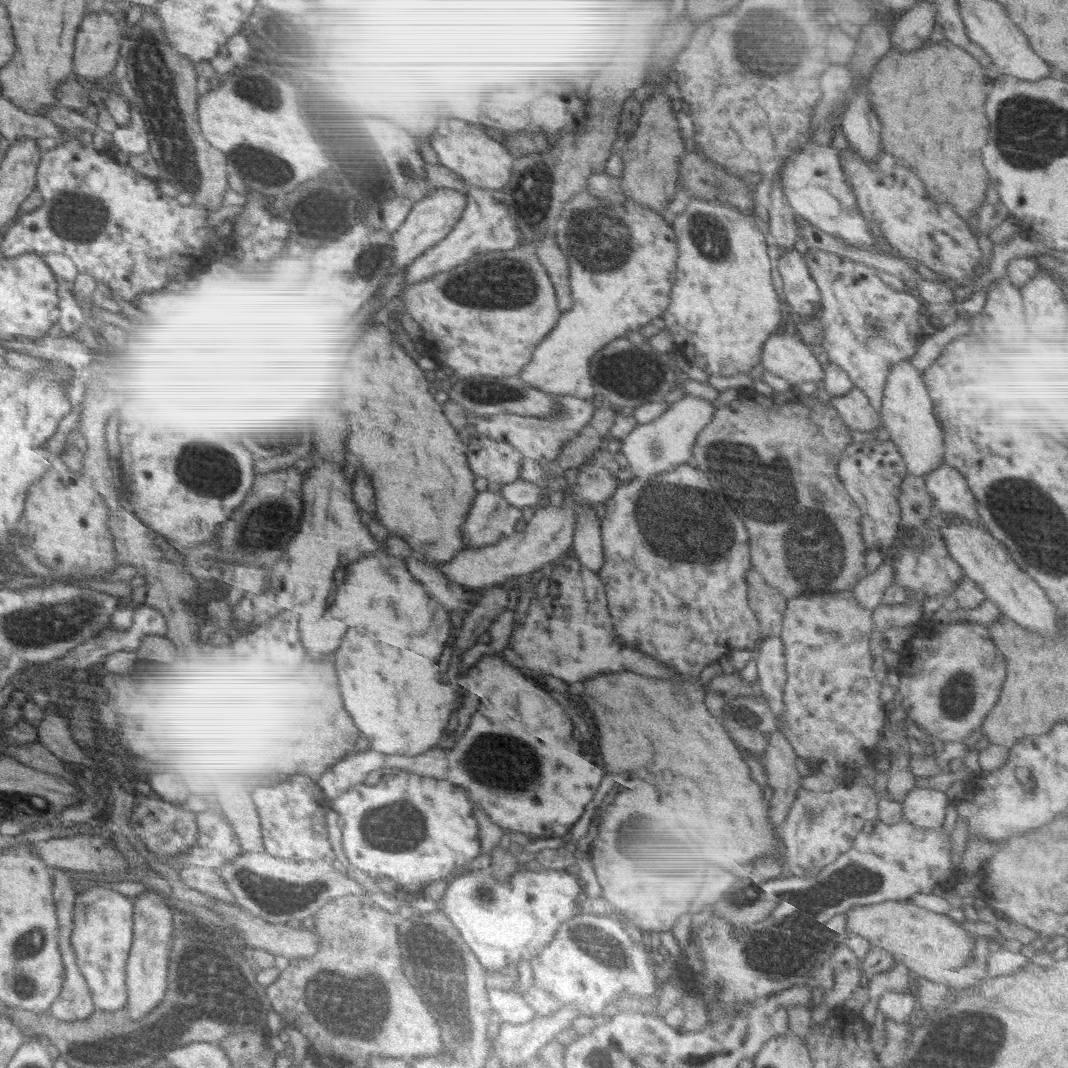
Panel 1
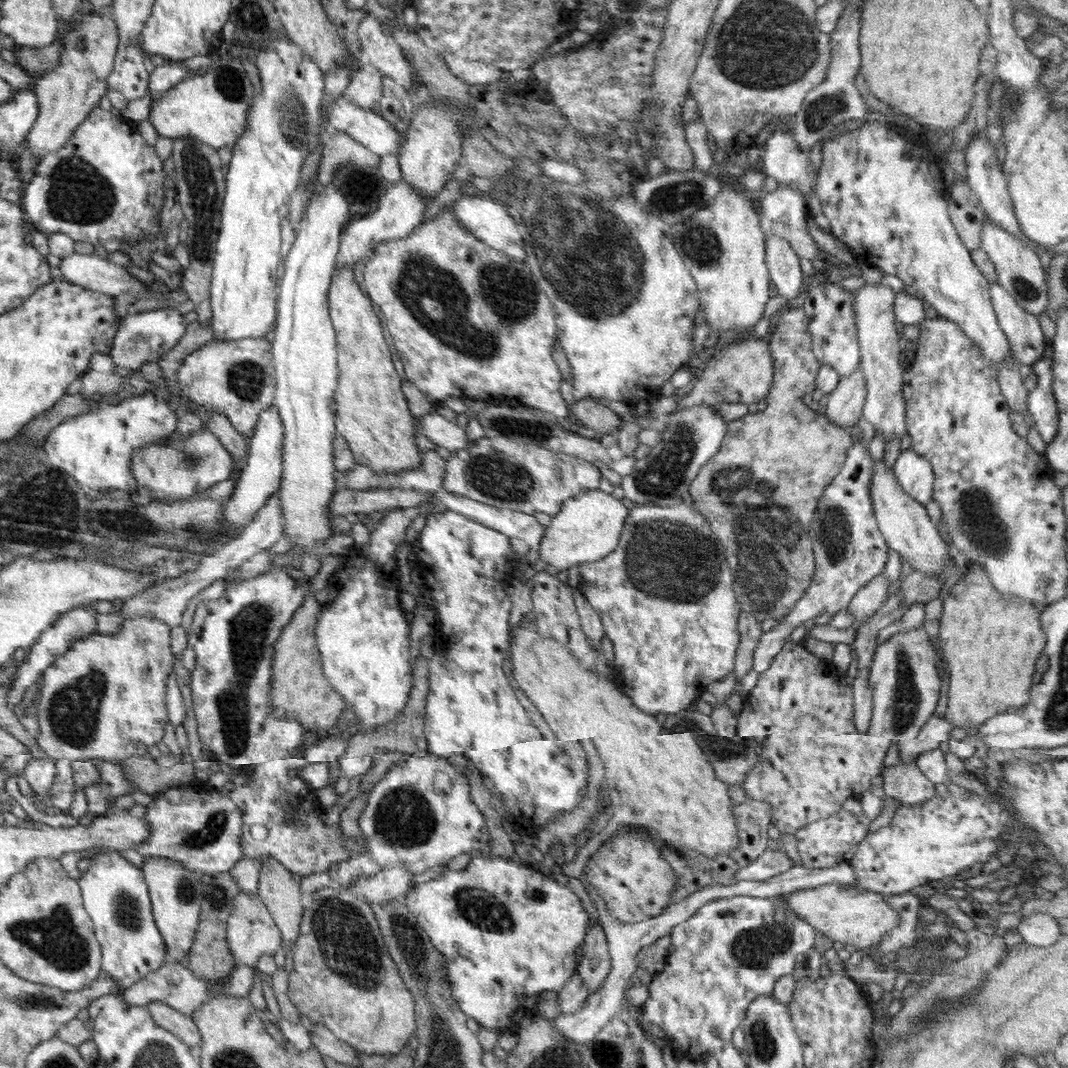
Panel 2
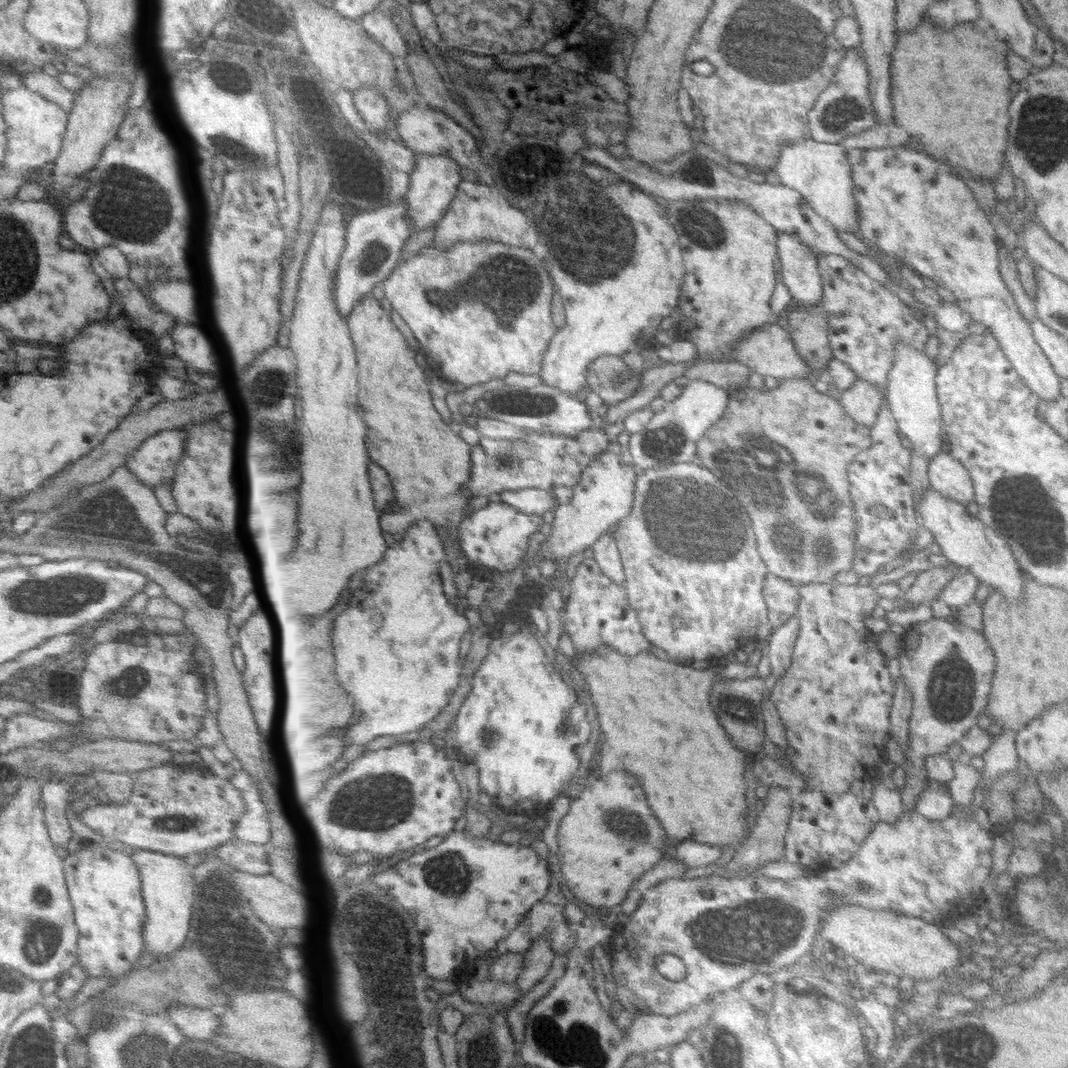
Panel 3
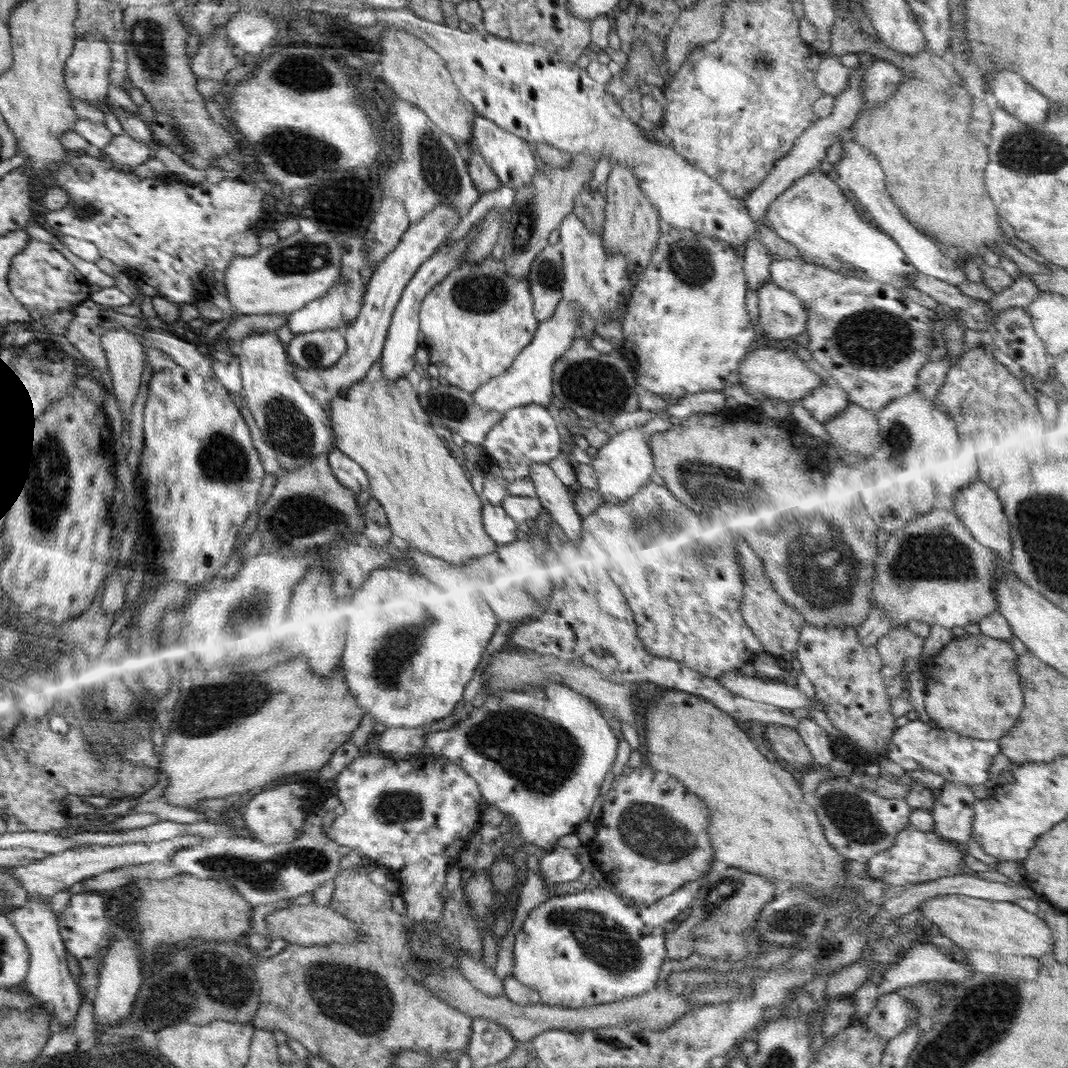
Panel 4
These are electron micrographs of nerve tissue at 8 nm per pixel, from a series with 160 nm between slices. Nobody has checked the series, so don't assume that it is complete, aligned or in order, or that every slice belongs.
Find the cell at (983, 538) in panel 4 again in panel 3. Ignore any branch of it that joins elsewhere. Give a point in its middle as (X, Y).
(949, 477)

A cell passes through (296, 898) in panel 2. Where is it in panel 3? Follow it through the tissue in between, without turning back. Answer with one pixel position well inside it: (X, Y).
(114, 521)

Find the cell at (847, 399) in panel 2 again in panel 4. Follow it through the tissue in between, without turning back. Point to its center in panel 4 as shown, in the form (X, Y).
(855, 430)

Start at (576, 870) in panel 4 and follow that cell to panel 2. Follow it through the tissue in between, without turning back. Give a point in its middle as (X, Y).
(507, 933)

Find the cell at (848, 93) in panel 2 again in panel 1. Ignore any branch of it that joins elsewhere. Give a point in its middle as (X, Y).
(835, 82)

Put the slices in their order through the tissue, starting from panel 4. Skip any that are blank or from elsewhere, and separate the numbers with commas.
4, 1, 3, 2

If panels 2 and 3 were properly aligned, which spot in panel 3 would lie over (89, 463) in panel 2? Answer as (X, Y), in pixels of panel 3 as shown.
(146, 481)

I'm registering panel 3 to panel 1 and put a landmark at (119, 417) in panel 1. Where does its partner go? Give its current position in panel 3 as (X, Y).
(167, 429)

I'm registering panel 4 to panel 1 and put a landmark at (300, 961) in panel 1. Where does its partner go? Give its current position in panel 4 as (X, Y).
(293, 945)

